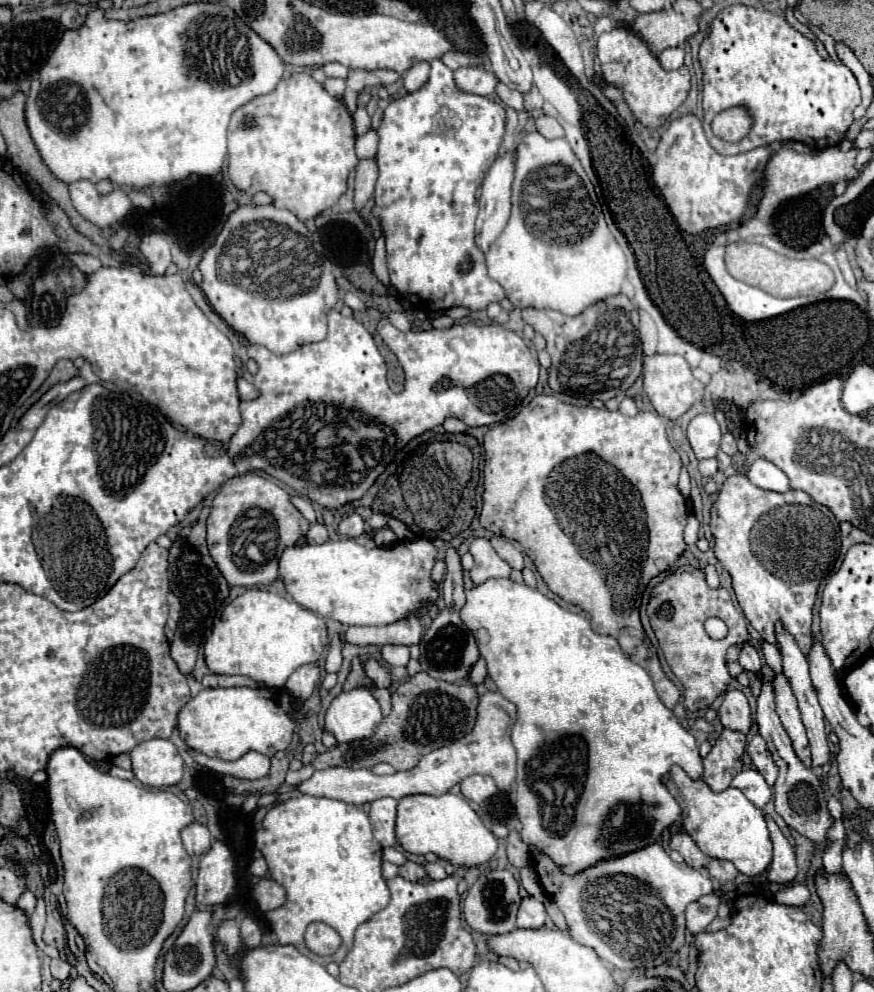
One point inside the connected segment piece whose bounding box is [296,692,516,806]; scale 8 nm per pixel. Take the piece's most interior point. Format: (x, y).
(487, 749)

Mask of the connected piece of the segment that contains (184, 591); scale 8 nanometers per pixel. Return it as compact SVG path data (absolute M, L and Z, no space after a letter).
M208 508L202 510L200 518L192 526L184 526L176 540L174 546L170 548L170 590L180 598L182 602L182 616L178 620L176 634L172 638L172 658L178 662L180 672L186 676L194 670L198 650L204 644L206 636L212 630L212 620L226 600L230 588L222 574L218 574L218 568L214 566L214 560L208 554L206 548L206 518L208 518Z

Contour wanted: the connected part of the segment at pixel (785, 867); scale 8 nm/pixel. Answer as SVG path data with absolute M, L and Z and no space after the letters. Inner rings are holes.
M766 816L766 822L770 826L770 836L772 836L772 842L774 842L774 860L768 868L768 880L786 886L786 884L794 882L794 878L796 878L794 850L770 816Z

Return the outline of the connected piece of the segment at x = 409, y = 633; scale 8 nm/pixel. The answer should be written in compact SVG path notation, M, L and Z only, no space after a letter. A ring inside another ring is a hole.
M410 614L402 622L394 622L390 626L360 626L358 634L354 634L354 626L346 628L346 642L358 646L386 646L386 644L418 644L422 638L420 620Z

